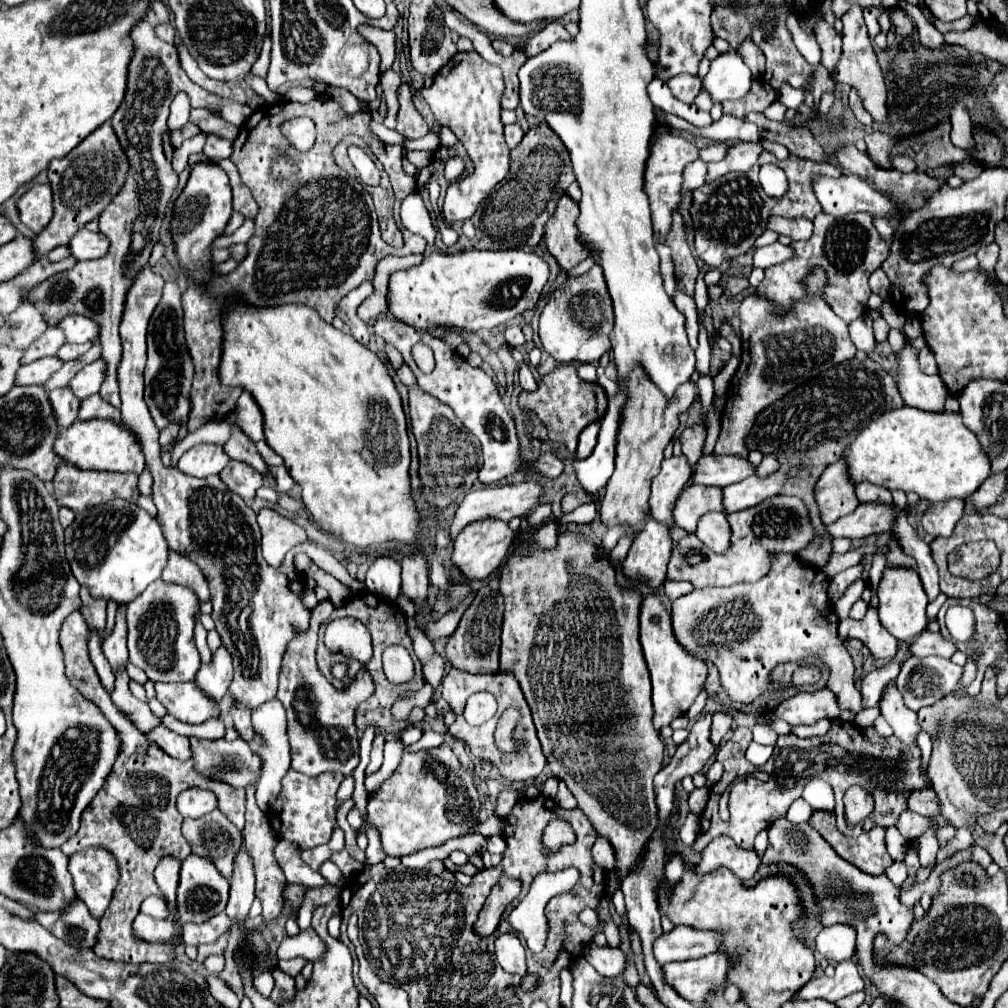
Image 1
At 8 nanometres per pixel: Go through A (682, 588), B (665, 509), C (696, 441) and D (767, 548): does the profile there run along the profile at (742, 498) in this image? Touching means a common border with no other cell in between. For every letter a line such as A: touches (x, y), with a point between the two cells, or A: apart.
A: apart
B: apart
C: apart
D: touches (753, 505)

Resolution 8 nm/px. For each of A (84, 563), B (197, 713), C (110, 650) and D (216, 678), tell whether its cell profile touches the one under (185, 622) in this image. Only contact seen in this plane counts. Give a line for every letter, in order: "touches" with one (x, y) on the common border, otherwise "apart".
A: touches (143, 592)
B: touches (175, 682)
C: touches (127, 633)
D: touches (197, 670)

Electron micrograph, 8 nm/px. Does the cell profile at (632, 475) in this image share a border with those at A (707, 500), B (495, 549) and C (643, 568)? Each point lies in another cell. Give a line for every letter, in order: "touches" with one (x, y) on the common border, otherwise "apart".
A: apart
B: apart
C: touches (641, 528)

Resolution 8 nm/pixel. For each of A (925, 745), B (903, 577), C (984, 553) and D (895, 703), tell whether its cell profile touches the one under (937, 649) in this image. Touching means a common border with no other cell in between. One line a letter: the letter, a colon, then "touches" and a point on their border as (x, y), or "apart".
A: apart
B: touches (918, 634)
C: apart
D: apart

